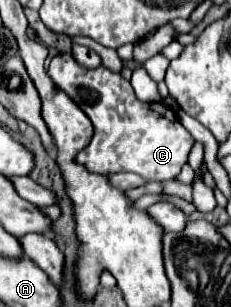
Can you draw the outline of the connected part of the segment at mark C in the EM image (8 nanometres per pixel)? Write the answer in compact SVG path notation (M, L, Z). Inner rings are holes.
M71 53L55 55L47 75L57 89L67 93L83 109L95 127L91 143L77 155L77 161L91 173L129 171L149 181L173 181L179 175L195 139L169 105L139 101L131 83L121 73L113 73L103 65L87 69Z

